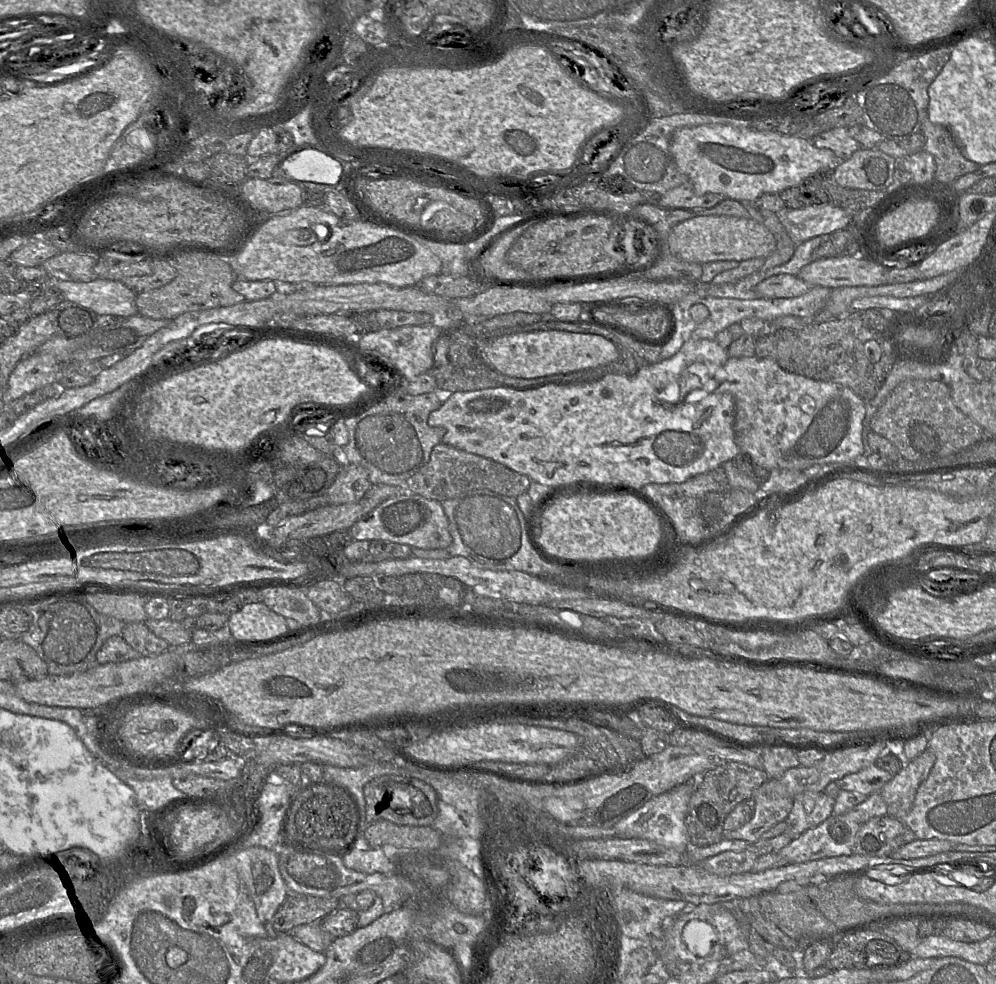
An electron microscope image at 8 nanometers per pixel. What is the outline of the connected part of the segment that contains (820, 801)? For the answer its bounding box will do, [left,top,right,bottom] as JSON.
[784,791,834,839]

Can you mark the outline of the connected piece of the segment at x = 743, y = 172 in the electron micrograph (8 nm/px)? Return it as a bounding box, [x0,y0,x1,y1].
[671,124,842,201]

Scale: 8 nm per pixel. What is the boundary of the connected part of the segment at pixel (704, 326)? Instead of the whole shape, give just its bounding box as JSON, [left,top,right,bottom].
[661,287,830,360]

